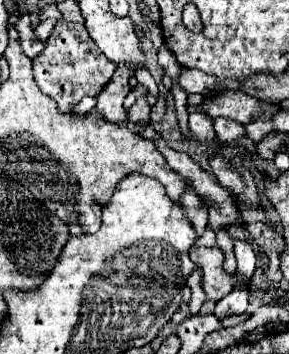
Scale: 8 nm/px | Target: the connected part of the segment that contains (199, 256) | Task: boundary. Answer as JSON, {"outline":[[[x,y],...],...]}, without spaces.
{"outline":[[[193,247],[189,251],[191,261],[199,263],[203,269],[203,277],[201,277],[201,287],[207,295],[207,299],[211,301],[219,301],[225,295],[229,295],[233,291],[235,285],[235,275],[227,273],[223,269],[225,263],[225,255],[219,247]]]}

